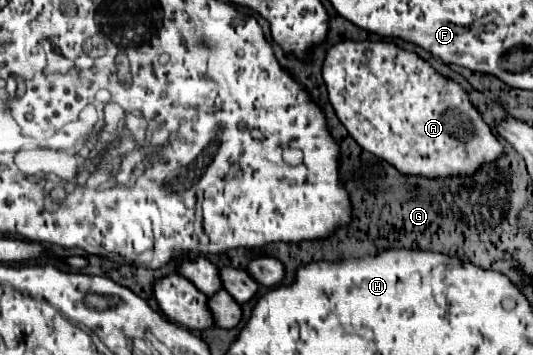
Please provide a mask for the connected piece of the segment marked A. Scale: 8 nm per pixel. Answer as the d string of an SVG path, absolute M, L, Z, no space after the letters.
M345 40L345 42L339 42L335 46L329 48L327 56L325 56L325 62L323 62L323 78L325 78L325 84L327 84L327 90L329 90L329 100L339 116L339 120L343 122L343 126L347 128L347 132L355 138L355 142L365 148L367 152L391 162L399 172L403 174L423 174L423 176L429 176L429 178L447 178L447 176L471 176L481 164L485 162L495 162L501 154L503 154L503 146L499 144L497 136L493 134L493 130L483 122L483 118L479 116L477 108L471 104L471 100L467 98L465 90L455 84L453 80L449 78L443 78L439 76L425 60L421 60L417 54L413 52L407 52L407 50L401 50L399 46L395 44L387 44L387 42L353 42L353 40Z

